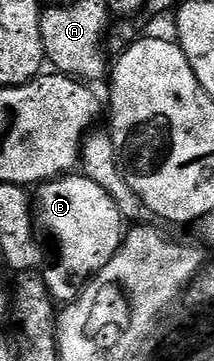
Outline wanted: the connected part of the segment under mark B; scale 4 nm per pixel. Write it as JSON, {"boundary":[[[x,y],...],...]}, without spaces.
{"boundary":[[[81,173],[64,174],[61,178],[43,182],[38,186],[33,193],[33,220],[36,232],[43,237],[47,235],[48,239],[55,243],[55,265],[59,269],[44,268],[41,276],[47,282],[47,289],[52,298],[59,303],[74,301],[81,292],[80,286],[75,286],[74,277],[87,279],[99,273],[105,267],[105,263],[113,259],[121,244],[119,225],[124,224],[123,216],[117,211],[113,199],[109,199],[109,195],[105,195],[105,191],[97,187],[97,183],[93,183]]]}

